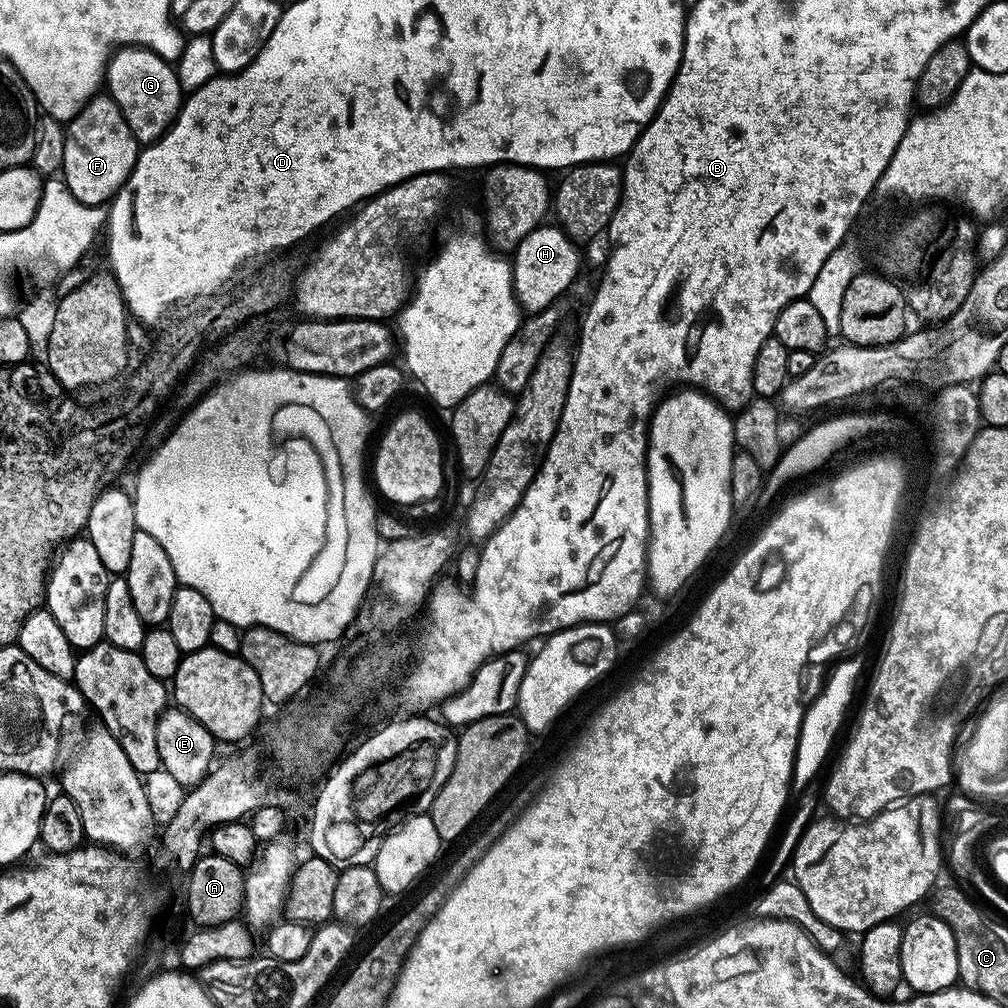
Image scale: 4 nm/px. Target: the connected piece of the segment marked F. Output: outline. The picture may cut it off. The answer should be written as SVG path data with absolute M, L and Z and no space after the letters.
M97 94L73 120L67 121L64 137L66 154L62 179L66 186L78 198L78 202L107 205L117 190L128 181L141 149L130 126L126 126L126 118L122 118L122 110L118 110L111 96Z

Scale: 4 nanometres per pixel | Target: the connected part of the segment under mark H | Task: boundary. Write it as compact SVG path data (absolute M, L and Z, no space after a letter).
M545 222L530 230L526 238L517 242L510 256L512 289L525 313L541 312L553 307L556 299L571 286L580 272L580 252L577 241L570 239L564 229L555 223Z

